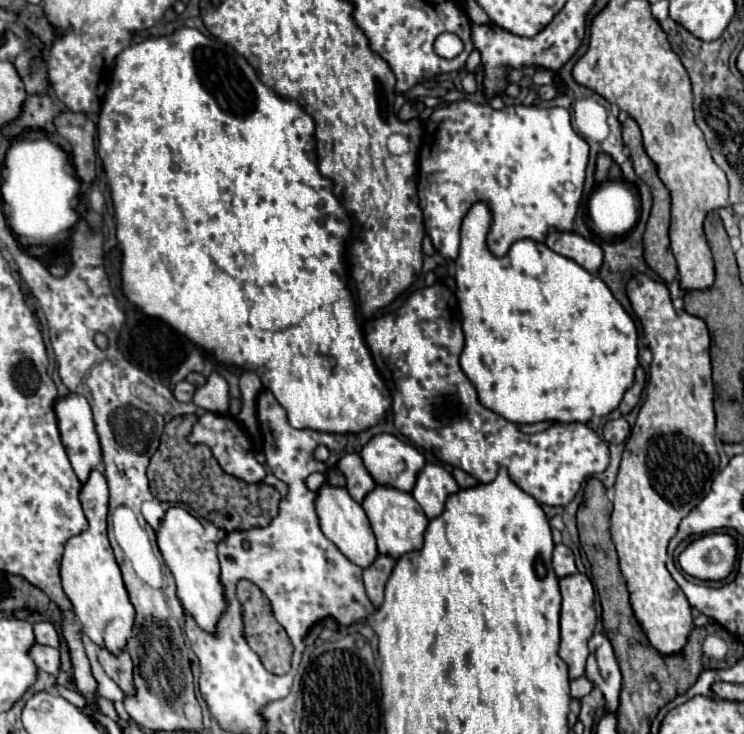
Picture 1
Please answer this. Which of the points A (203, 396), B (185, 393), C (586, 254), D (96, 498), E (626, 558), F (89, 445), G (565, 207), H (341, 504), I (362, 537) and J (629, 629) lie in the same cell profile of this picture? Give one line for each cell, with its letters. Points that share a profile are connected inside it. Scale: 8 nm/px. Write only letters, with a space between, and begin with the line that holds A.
A
B
C
D
E
F
G
H I
J

